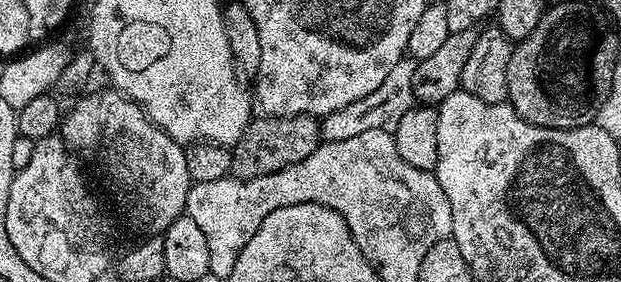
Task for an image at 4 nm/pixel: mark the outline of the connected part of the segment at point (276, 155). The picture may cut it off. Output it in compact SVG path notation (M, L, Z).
M296 114L286 118L254 117L243 136L231 147L232 177L258 178L271 176L271 172L283 172L283 168L291 168L291 164L307 160L307 156L311 156L311 152L315 152L322 141L320 121L309 114Z

